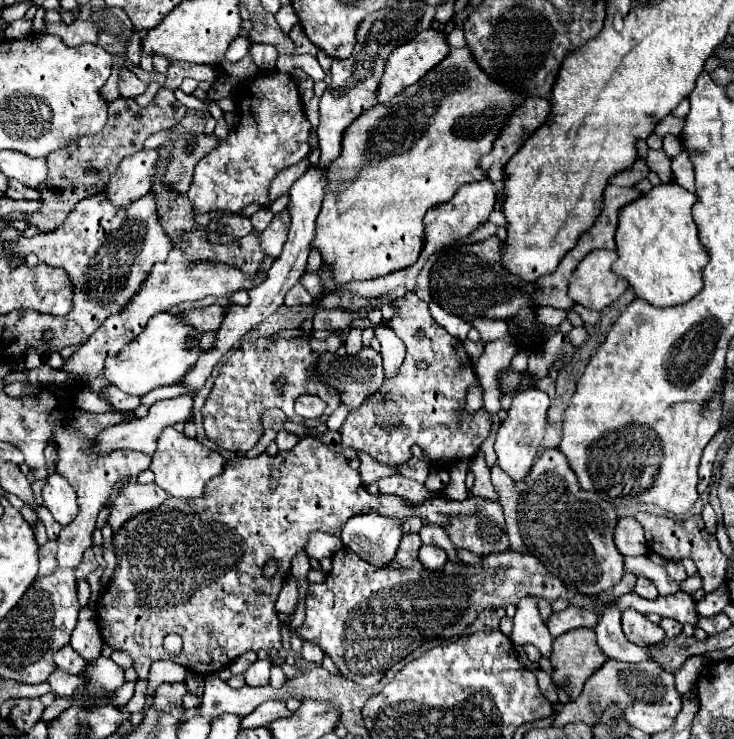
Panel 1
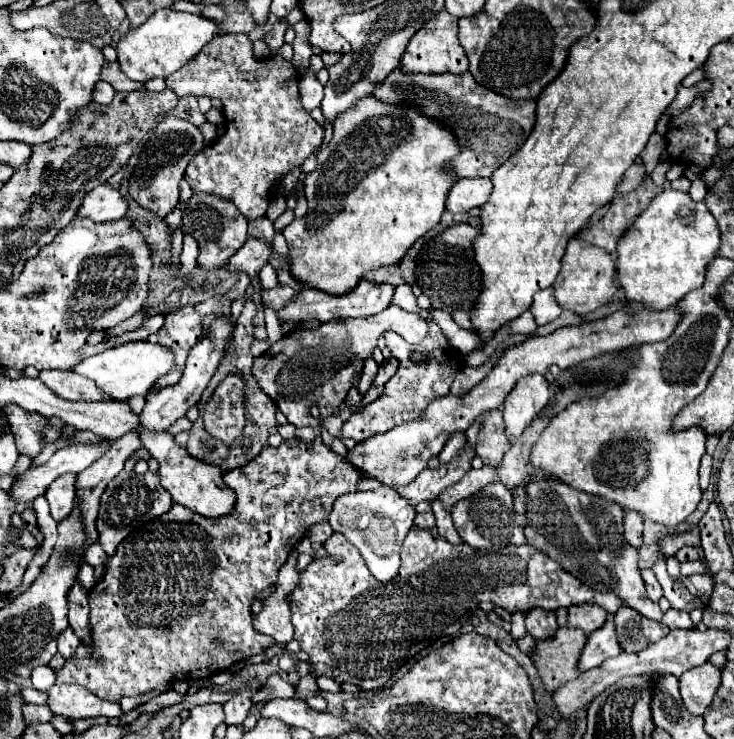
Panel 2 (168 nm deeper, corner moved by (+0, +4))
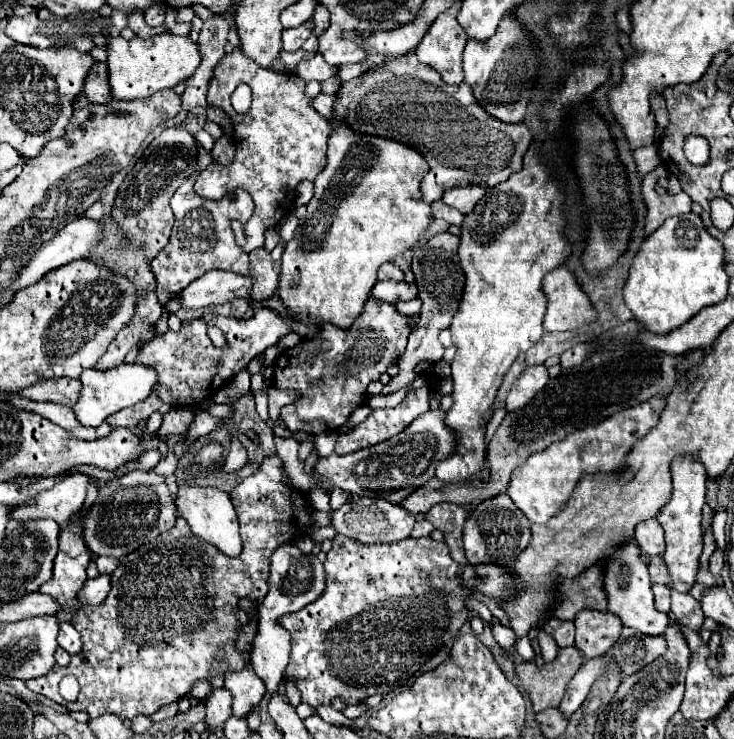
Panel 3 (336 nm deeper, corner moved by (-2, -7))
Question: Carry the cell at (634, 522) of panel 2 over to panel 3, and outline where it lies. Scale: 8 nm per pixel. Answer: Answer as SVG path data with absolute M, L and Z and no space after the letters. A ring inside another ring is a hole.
M648 519L648 521L640 523L636 527L634 537L646 555L664 555L664 549L666 549L664 531L656 519Z

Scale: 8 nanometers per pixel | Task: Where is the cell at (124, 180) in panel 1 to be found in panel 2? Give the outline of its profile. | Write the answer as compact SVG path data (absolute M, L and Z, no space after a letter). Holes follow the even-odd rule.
M100 184L100 188L94 188L84 196L82 206L78 208L80 216L90 216L96 222L106 220L118 220L128 212L128 200L122 196L120 186Z

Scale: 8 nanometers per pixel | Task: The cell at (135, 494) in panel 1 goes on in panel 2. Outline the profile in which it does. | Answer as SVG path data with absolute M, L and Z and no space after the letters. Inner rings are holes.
M120 472L104 490L104 496L100 500L100 514L96 520L98 528L98 542L106 550L108 556L116 552L116 546L140 524L146 524L154 520L156 516L164 514L172 506L172 498L164 488L160 486L158 474L156 472L146 472L146 474L134 474L134 472Z

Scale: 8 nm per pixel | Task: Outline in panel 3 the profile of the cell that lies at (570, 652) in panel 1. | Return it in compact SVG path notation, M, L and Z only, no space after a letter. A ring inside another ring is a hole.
M578 647L560 649L558 657L550 663L544 663L542 667L536 663L516 661L514 671L532 701L534 713L560 705L570 679L582 663L584 655Z

